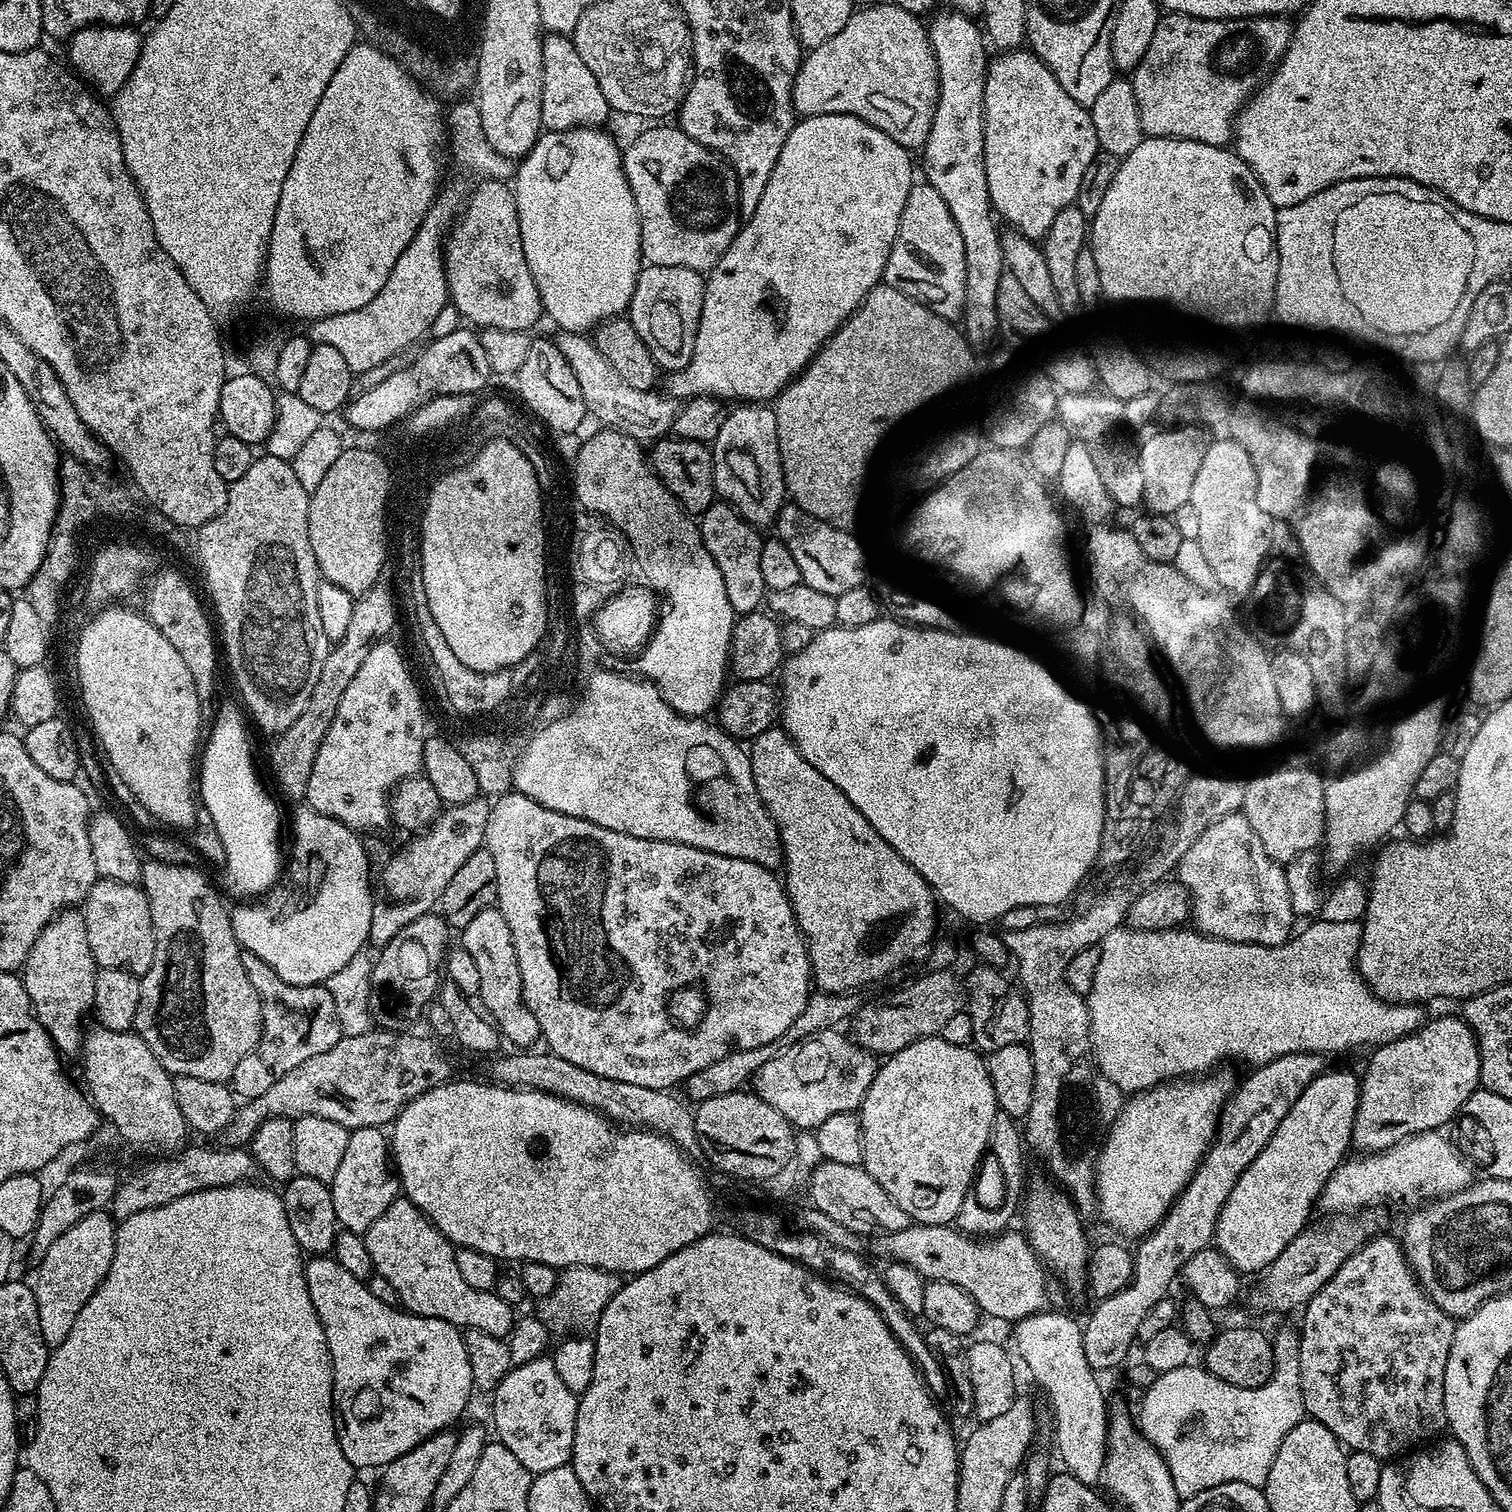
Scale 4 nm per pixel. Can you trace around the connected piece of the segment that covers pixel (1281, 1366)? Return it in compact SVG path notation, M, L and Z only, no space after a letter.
M1294 1327L1284 1328L1272 1340L1272 1353L1274 1354L1274 1370L1272 1376L1257 1388L1243 1388L1242 1386L1234 1386L1230 1382L1222 1382L1214 1374L1210 1374L1207 1368L1197 1366L1195 1363L1189 1362L1181 1366L1180 1369L1170 1370L1169 1372L1161 1372L1157 1375L1156 1380L1149 1388L1143 1389L1142 1396L1144 1401L1140 1404L1140 1418L1138 1416L1138 1428L1143 1433L1145 1439L1149 1440L1157 1451L1160 1452L1162 1458L1169 1467L1170 1477L1174 1480L1174 1487L1181 1498L1187 1498L1198 1494L1202 1490L1210 1490L1214 1486L1222 1486L1226 1482L1246 1482L1250 1486L1263 1489L1264 1483L1270 1478L1270 1466L1274 1466L1274 1458L1278 1454L1278 1446L1282 1446L1282 1438L1286 1438L1286 1434L1290 1434L1290 1430L1294 1430L1294 1426L1298 1426L1300 1421L1305 1419L1304 1399L1302 1398L1302 1386L1300 1385L1300 1333Z

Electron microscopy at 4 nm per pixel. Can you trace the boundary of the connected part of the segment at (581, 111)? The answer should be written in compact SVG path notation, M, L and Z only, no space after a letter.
M548 34L542 44L542 125L549 132L565 132L571 128L591 128L603 125L610 116L602 86L590 74L590 66L582 62L582 54L564 34Z

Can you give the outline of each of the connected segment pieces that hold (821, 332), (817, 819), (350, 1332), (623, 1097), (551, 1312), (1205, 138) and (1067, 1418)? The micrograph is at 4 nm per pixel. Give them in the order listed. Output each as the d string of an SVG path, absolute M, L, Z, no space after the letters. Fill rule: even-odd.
M822 114L797 119L778 154L778 162L774 162L770 182L766 182L766 190L762 190L758 210L754 210L754 214L741 223L740 231L732 239L730 246L722 254L722 258L718 258L711 272L707 273L704 282L702 314L698 322L690 362L684 367L684 371L679 373L678 378L675 373L665 373L661 377L661 393L680 402L696 396L715 397L721 402L728 402L728 400L736 400L732 402L775 401L776 395L792 381L794 376L800 375L801 369L812 361L816 351L843 326L853 310L863 302L870 289L875 284L881 283L886 258L894 246L894 238L898 234L898 222L902 218L906 198L914 183L912 160L908 156L911 156L909 149L894 142L894 138L882 134L882 130L870 126L857 116ZM676 380L680 380L684 388L676 388Z
M781 727L767 728L747 749L754 786L779 836L782 883L789 906L808 945L812 983L821 992L855 993L904 968L933 943L938 897L920 874L862 818L842 790L830 782L792 745Z
M331 1255L327 1256L313 1256L305 1263L304 1277L308 1283L308 1293L312 1299L312 1305L316 1311L316 1317L322 1322L322 1330L326 1334L326 1342L330 1350L330 1362L332 1363L332 1413L336 1419L336 1433L338 1434L338 1446L342 1446L342 1454L346 1454L346 1458L352 1463L353 1469L360 1470L360 1468L376 1468L375 1470L383 1469L384 1465L394 1462L394 1458L402 1458L402 1454L406 1454L414 1446L418 1446L423 1440L428 1440L435 1432L443 1432L453 1427L452 1423L459 1418L464 1412L464 1407L468 1404L468 1399L474 1396L474 1389L472 1387L472 1379L470 1378L470 1358L466 1358L466 1346L464 1345L464 1337L461 1329L455 1328L453 1324L442 1322L438 1318L426 1318L425 1316L416 1316L413 1312L405 1310L400 1306L393 1306L386 1302L378 1302L378 1298L374 1298L374 1294L370 1294L367 1283L358 1278L354 1278L354 1274L350 1274L350 1270L345 1270L342 1265L336 1261Z
M516 1050L513 1051L516 1052L513 1056L497 1055L496 1069L493 1070L491 1079L505 1088L533 1088L561 1096L563 1100L594 1109L617 1125L632 1130L657 1132L676 1143L680 1151L689 1157L701 1155L693 1109L687 1108L678 1097L672 1096L676 1094L662 1088L634 1086L630 1082L614 1082L614 1078L602 1078L602 1074L594 1074L594 1070L582 1070L582 1066L574 1066L574 1062L570 1062L567 1056L558 1056L552 1050L532 1051L536 1050Z
M566 1268L559 1273L554 1290L538 1300L534 1315L557 1337L582 1336L591 1333L602 1318L602 1310L614 1298L622 1280L617 1273L604 1272L601 1268Z
M1168 12L1161 15L1158 22L1158 30L1154 30L1154 38L1150 42L1150 50L1146 50L1142 62L1131 72L1130 81L1133 86L1134 98L1137 99L1138 118L1141 119L1141 130L1145 137L1150 136L1177 136L1183 140L1197 140L1207 144L1227 145L1234 136L1234 125L1236 116L1241 108L1248 103L1254 94L1254 89L1261 83L1260 67L1264 60L1269 66L1275 66L1280 63L1284 56L1284 51L1288 49L1288 44L1292 40L1291 23L1283 16L1247 16L1237 20L1211 20L1210 18L1198 18L1197 16L1187 16L1181 12Z
M1045 1310L1015 1321L1014 1344L1033 1380L1048 1394L1054 1410L1054 1446L1065 1471L1083 1484L1095 1485L1107 1452L1108 1409L1095 1369L1089 1366L1081 1323L1060 1312Z

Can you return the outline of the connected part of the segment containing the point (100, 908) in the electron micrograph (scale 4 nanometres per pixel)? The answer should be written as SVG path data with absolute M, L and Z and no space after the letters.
M97 879L83 902L82 911L86 918L90 954L97 969L117 968L130 971L136 977L144 976L146 970L150 970L150 962L154 962L156 935L150 918L150 902L143 887Z

